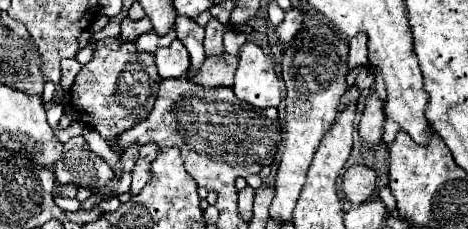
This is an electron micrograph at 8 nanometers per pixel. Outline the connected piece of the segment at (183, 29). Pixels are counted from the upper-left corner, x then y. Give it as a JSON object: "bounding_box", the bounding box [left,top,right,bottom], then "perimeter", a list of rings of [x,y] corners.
{"bounding_box":[175,16,205,80],"perimeter":[[[185,16],[177,18],[175,32],[177,32],[177,38],[183,42],[183,46],[189,50],[191,68],[189,68],[187,78],[193,80],[197,76],[197,72],[201,70],[201,64],[205,60],[205,50],[203,50],[203,34],[205,32],[195,20],[187,20]]]}

